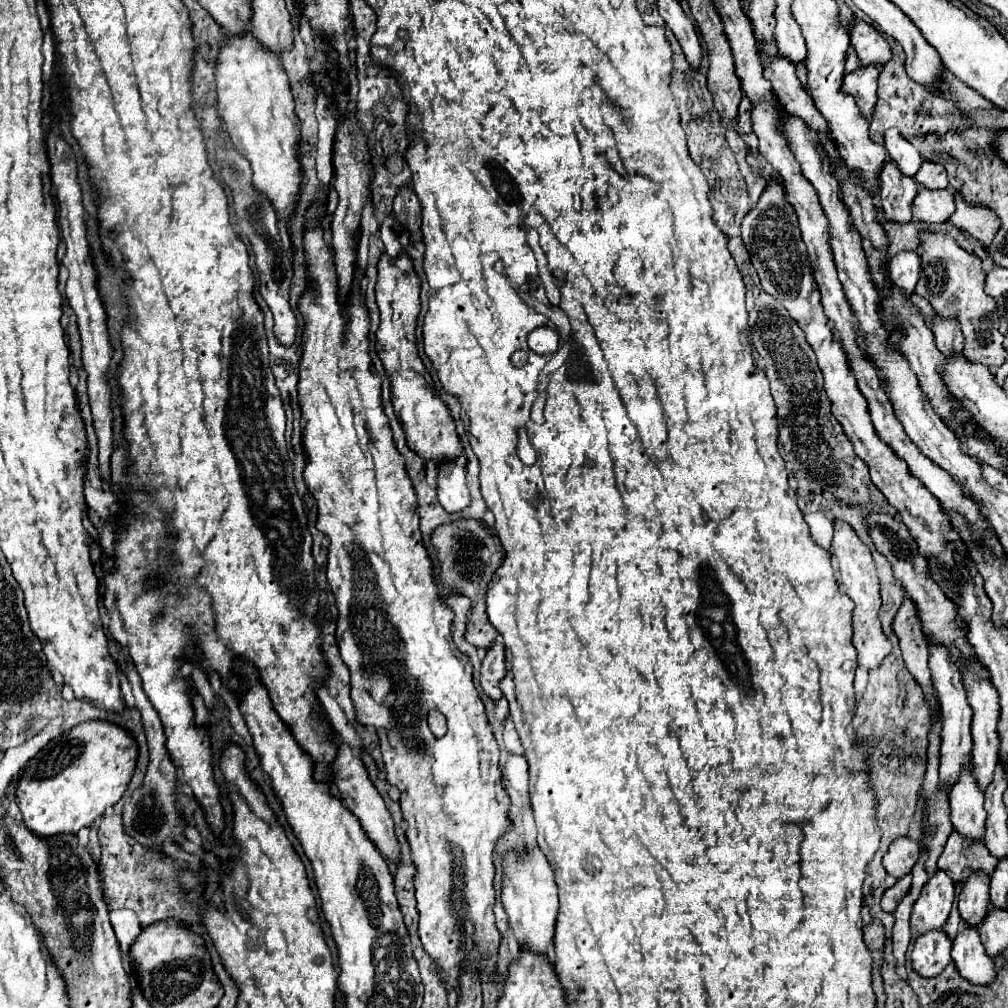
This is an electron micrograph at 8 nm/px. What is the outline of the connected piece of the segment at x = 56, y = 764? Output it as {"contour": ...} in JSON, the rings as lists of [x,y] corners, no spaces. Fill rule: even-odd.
{"contour":[[[87,720],[81,722],[61,736],[53,738],[35,758],[31,758],[17,782],[17,804],[23,814],[23,822],[29,830],[39,836],[53,836],[61,832],[77,834],[83,826],[91,826],[95,818],[99,818],[109,806],[113,806],[133,776],[135,762],[139,756],[139,748],[135,738],[127,728],[107,722],[107,720]]]}

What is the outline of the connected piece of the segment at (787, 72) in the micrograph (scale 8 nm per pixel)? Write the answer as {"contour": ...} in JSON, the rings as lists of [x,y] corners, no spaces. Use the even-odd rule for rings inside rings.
{"contour":[[[779,54],[777,60],[765,60],[765,56],[761,56],[761,60],[765,68],[765,78],[771,82],[773,92],[779,104],[785,108],[785,112],[789,116],[801,118],[809,130],[821,132],[827,138],[831,138],[827,120],[821,116],[821,112],[817,112],[813,98],[799,84],[795,76],[795,66],[789,64],[789,60],[783,60]]]}

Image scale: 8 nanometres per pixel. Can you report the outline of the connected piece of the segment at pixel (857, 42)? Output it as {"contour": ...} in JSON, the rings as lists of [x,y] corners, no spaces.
{"contour":[[[855,20],[851,28],[851,46],[855,48],[855,54],[859,56],[861,64],[869,66],[885,66],[891,60],[891,48],[885,42],[885,38],[869,24]]]}

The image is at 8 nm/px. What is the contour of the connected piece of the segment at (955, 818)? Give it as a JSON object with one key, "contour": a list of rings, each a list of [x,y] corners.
{"contour":[[[965,770],[961,784],[953,786],[949,792],[951,824],[969,842],[981,842],[985,834],[985,810],[983,792],[973,784],[973,770]]]}

